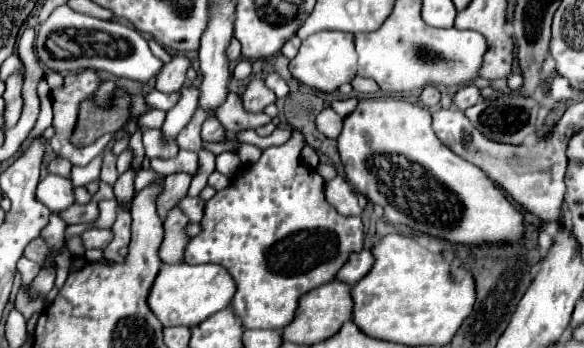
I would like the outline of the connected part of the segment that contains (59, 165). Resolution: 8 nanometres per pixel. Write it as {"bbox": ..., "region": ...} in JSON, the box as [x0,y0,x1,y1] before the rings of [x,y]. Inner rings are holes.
{"bbox":[47,158,71,178],"region":[[[53,158],[47,164],[47,172],[49,174],[59,174],[63,178],[71,178],[71,162],[69,160],[63,160],[63,158]]]}

